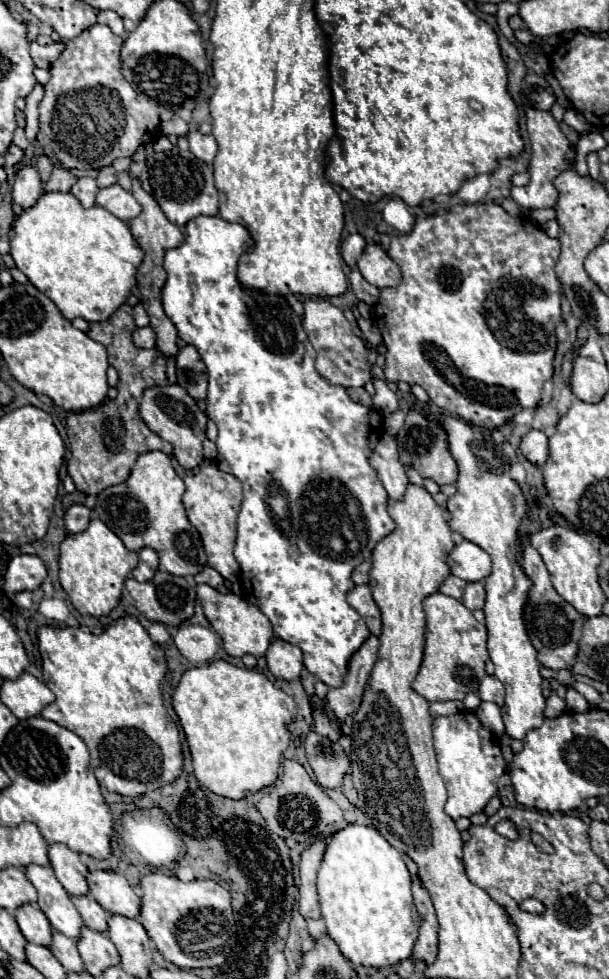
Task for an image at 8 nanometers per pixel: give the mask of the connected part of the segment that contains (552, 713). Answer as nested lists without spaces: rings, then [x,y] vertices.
[[[552,694],[548,700],[546,700],[546,710],[544,710],[544,716],[546,718],[556,718],[558,714],[562,714],[566,710],[566,702],[562,698],[558,698],[556,694]]]

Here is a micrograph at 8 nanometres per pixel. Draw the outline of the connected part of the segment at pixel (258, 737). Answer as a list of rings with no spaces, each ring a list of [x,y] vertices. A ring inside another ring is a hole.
[[[224,660],[186,670],[174,688],[172,708],[180,718],[192,754],[194,778],[224,798],[244,798],[272,786],[282,752],[290,744],[284,724],[294,720],[294,700],[262,672],[236,668]]]

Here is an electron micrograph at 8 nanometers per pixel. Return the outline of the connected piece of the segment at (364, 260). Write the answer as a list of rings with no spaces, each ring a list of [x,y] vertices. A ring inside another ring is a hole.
[[[378,244],[366,246],[366,250],[362,252],[362,256],[356,262],[356,266],[362,272],[362,276],[370,284],[374,284],[376,288],[396,286],[402,280],[400,266]]]

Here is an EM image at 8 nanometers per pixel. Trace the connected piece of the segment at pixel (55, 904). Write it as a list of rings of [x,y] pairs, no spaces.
[[[28,864],[24,868],[28,880],[38,890],[38,906],[50,920],[50,924],[60,930],[64,936],[78,940],[82,918],[74,904],[70,902],[70,894],[64,890],[64,886],[56,880],[54,870],[50,866],[38,866]]]

